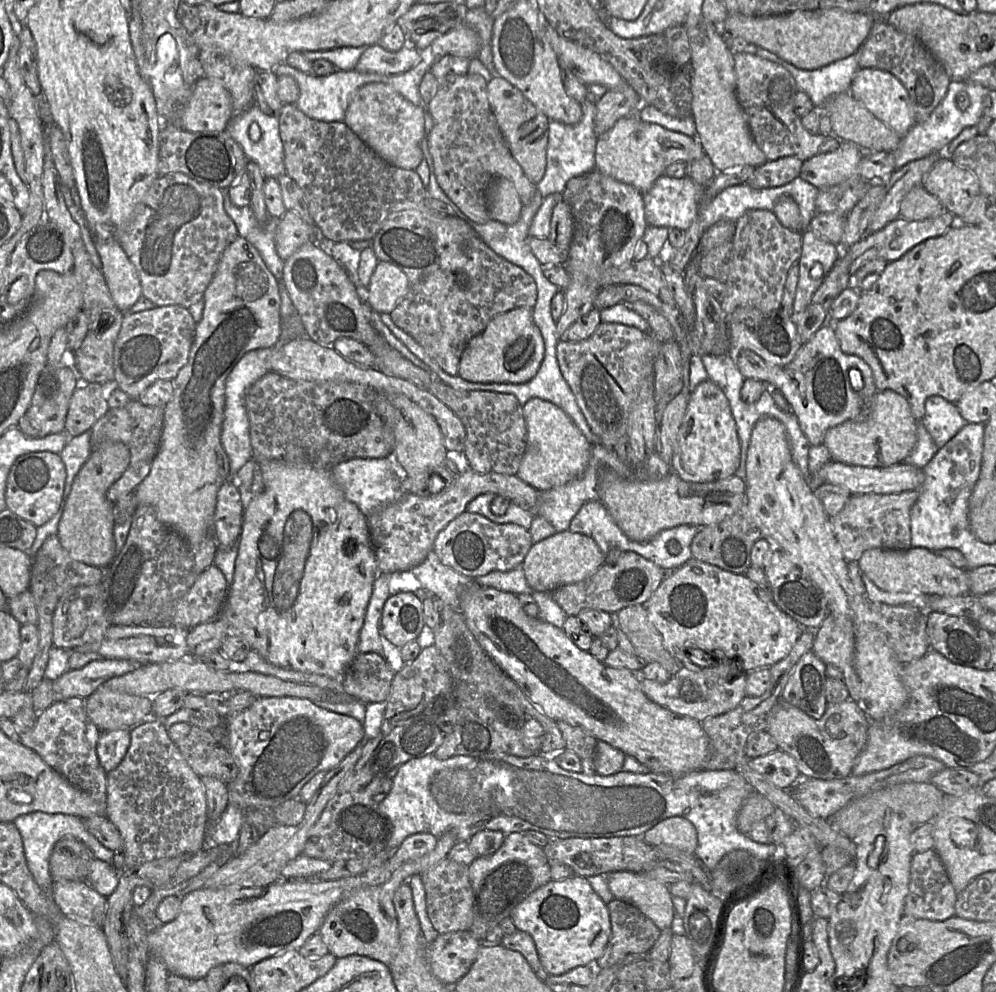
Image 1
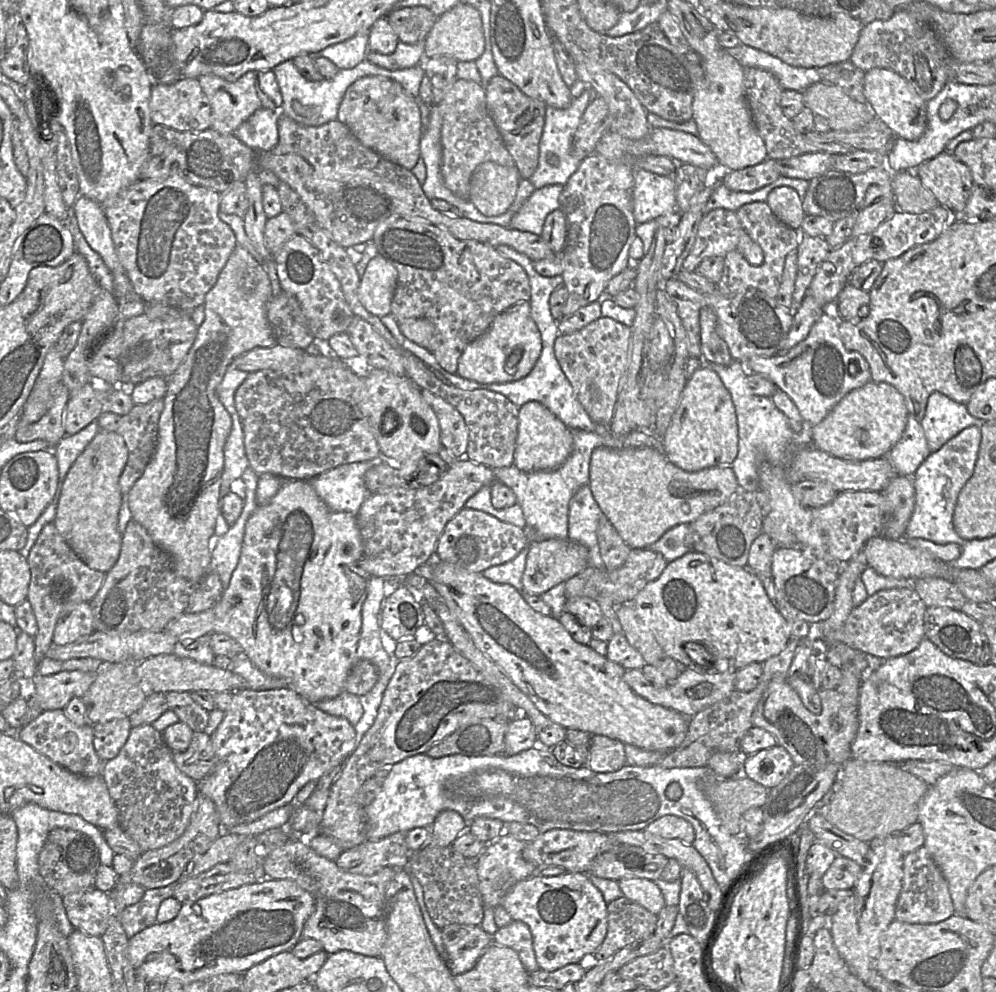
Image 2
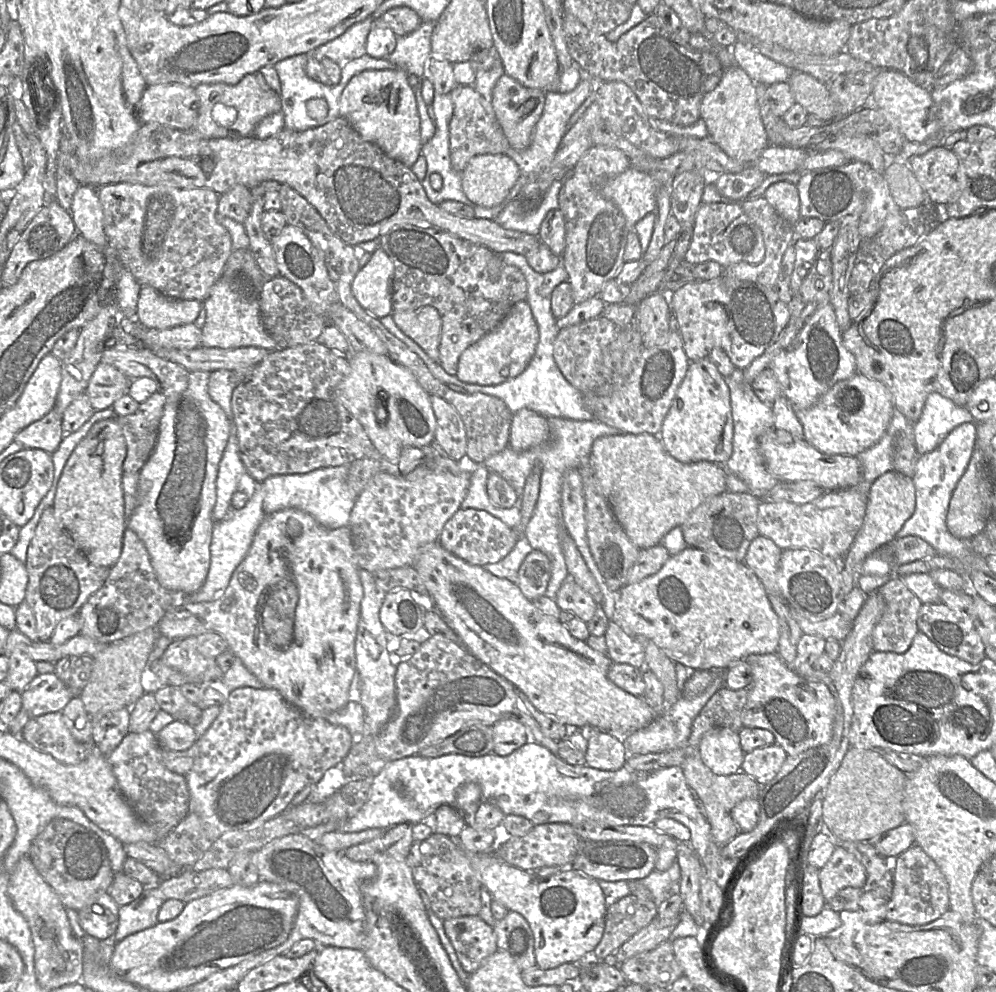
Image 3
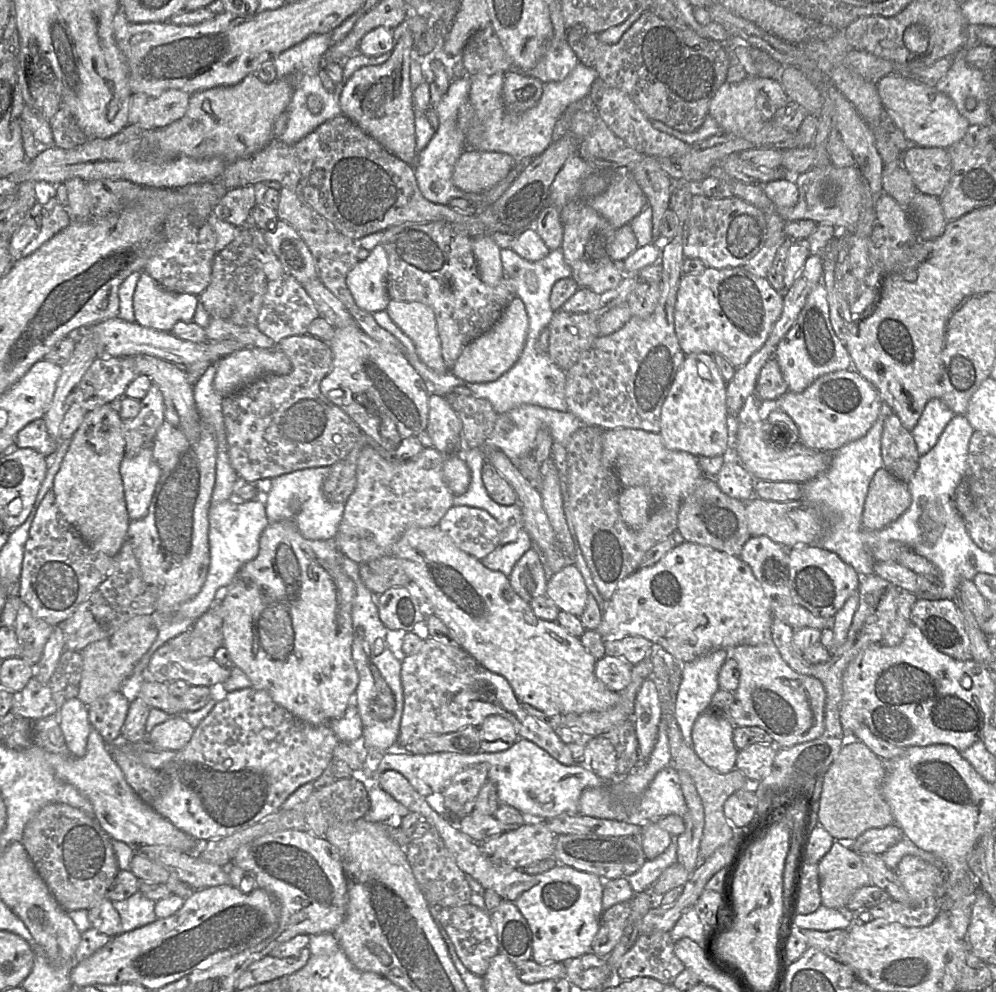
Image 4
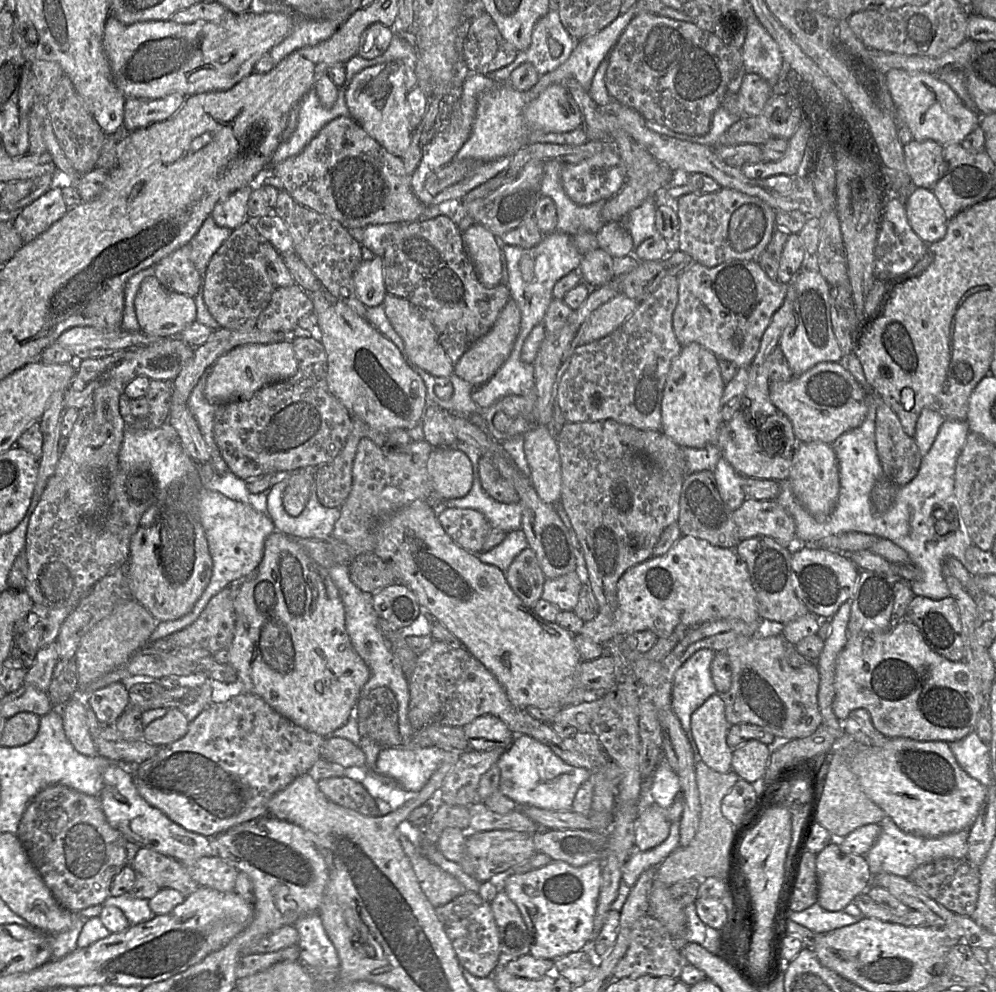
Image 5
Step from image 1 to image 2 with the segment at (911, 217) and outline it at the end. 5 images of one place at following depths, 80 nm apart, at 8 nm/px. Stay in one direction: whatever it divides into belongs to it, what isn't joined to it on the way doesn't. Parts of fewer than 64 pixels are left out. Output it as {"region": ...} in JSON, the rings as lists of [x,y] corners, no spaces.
{"region":[[[912,170],[893,173],[891,185],[896,207],[903,212],[919,214],[939,205],[934,194]]]}

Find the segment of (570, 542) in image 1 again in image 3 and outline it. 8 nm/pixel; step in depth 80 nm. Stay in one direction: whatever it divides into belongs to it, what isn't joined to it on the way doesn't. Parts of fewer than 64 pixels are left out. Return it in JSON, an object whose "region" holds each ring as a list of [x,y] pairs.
{"region":[[[533,549],[518,571],[517,586],[530,601],[546,593],[551,578],[551,562],[541,551]]]}

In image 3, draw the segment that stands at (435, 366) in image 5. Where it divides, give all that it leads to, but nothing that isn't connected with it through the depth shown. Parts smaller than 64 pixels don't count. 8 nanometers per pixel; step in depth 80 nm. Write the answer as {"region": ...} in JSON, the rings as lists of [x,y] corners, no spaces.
{"region":[[[431,306],[414,310],[393,311],[392,317],[397,327],[435,362],[439,363],[439,345],[441,338],[441,318]]]}

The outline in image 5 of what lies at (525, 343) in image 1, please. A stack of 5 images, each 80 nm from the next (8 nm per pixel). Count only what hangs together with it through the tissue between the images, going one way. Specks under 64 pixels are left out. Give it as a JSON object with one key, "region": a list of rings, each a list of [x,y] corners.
{"region":[[[511,299],[500,313],[492,329],[474,342],[453,365],[453,373],[472,385],[482,385],[489,381],[510,356],[519,334],[520,323],[520,309]]]}

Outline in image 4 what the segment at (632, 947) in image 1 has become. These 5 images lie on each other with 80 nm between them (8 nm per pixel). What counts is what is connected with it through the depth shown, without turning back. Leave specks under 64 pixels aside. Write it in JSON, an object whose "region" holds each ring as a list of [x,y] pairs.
{"region":[[[630,900],[615,904],[603,912],[599,931],[592,944],[594,955],[600,958],[610,955],[623,936],[630,913]]]}

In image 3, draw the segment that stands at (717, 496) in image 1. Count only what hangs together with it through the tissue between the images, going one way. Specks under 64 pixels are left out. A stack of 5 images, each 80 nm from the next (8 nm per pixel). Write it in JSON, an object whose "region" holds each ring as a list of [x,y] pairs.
{"region":[[[621,432],[618,434],[603,436],[596,439],[595,442],[593,443],[591,454],[590,454],[590,465],[593,470],[596,482],[600,488],[600,491],[609,502],[616,519],[622,526],[628,538],[641,550],[648,549],[660,544],[663,537],[669,531],[671,531],[676,526],[681,526],[689,517],[689,515],[705,500],[707,500],[712,496],[727,491],[726,468],[723,468],[717,464],[708,461],[699,461],[699,462],[689,463],[689,464],[681,463],[675,458],[673,458],[671,455],[669,455],[669,453],[664,448],[664,445],[660,440],[659,436],[655,436],[647,433],[632,434],[632,433]]]}

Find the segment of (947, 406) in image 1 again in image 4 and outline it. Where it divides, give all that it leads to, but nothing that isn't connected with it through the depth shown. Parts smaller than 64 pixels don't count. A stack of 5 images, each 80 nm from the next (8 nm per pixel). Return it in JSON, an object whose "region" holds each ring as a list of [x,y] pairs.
{"region":[[[930,399],[912,430],[917,450],[921,455],[927,454],[938,442],[947,424],[955,414],[941,400]]]}

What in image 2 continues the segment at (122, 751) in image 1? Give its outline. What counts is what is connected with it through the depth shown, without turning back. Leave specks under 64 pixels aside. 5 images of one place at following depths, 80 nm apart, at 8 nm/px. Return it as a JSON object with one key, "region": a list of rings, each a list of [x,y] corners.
{"region":[[[131,718],[112,719],[93,725],[94,748],[103,762],[115,758],[132,729]]]}

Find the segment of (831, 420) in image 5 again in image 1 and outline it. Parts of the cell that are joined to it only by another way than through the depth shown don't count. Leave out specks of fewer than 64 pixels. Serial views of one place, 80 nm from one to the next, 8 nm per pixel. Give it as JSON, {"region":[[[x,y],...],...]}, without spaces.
{"region":[[[890,389],[878,390],[857,417],[829,428],[823,445],[833,460],[864,467],[886,467],[906,461],[917,442],[917,427],[918,420],[902,395]]]}

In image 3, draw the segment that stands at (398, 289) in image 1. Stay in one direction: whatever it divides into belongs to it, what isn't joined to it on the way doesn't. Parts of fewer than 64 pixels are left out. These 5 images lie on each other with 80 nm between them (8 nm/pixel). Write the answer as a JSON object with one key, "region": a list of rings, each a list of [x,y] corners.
{"region":[[[378,248],[366,265],[359,269],[352,283],[352,293],[371,315],[382,318],[392,315],[391,286],[394,265],[386,252]]]}

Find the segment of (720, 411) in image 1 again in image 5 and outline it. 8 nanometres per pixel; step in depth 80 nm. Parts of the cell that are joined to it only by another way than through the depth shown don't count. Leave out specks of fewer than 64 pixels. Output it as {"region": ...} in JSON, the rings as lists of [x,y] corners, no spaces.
{"region":[[[698,343],[681,348],[673,360],[661,402],[661,432],[679,447],[702,448],[714,444],[722,425],[721,398],[725,385],[718,358]]]}

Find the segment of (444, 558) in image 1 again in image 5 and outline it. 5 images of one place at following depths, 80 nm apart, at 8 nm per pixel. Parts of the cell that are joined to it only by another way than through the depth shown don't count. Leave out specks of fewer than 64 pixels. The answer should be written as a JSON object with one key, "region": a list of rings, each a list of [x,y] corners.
{"region":[[[443,507],[439,509],[438,521],[460,547],[474,554],[483,551],[483,543],[491,526],[481,512],[468,508]]]}

